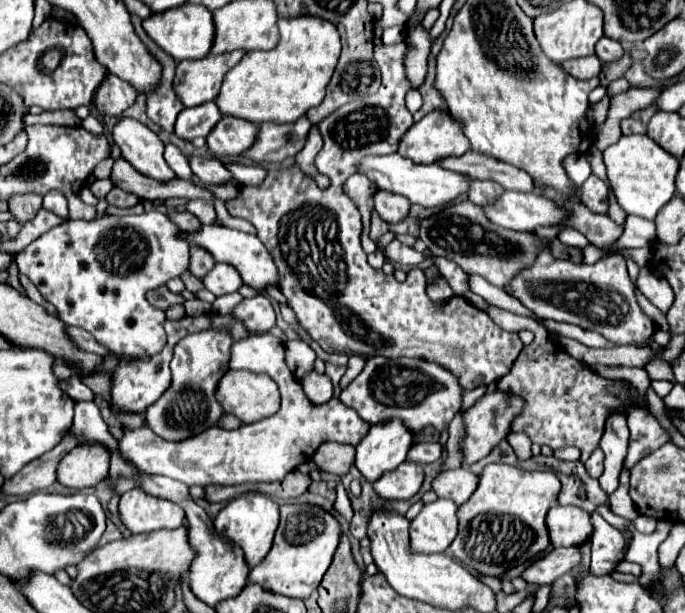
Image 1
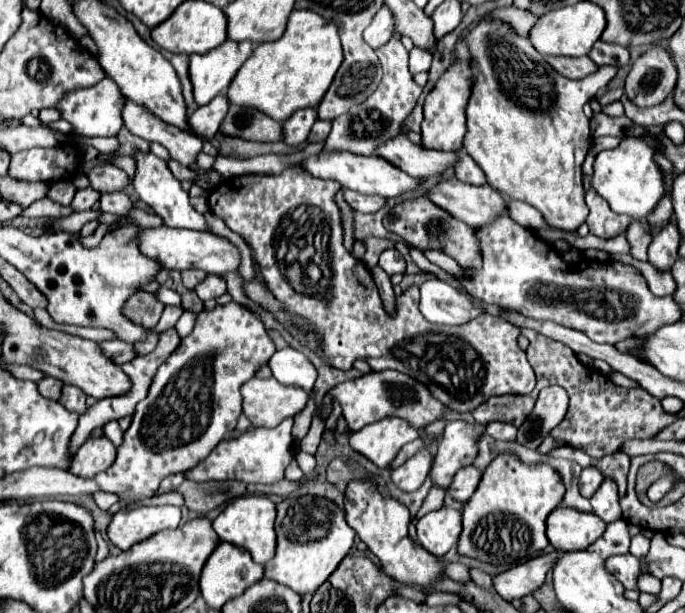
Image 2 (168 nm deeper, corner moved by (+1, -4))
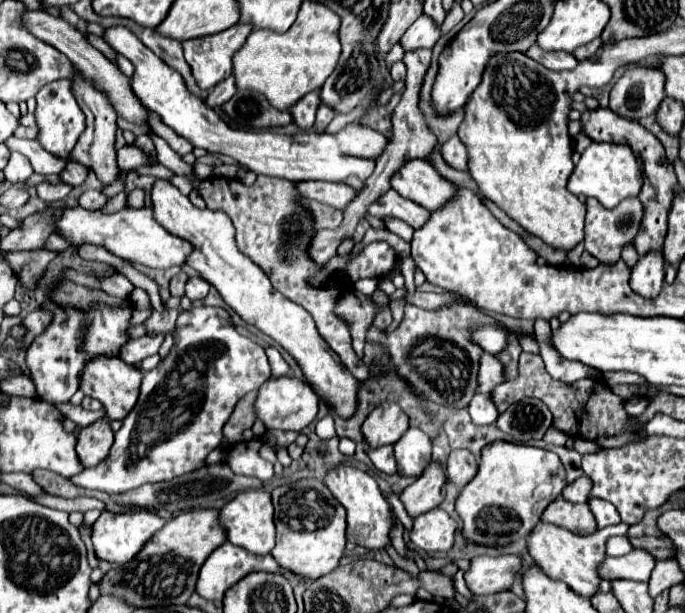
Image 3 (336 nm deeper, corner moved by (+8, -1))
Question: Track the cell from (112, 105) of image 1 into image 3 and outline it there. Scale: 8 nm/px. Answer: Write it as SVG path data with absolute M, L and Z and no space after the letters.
M56 80L52 84L46 84L36 94L36 122L38 122L38 142L52 154L58 154L62 158L68 158L68 152L74 148L76 140L86 128L86 116L82 108L76 104L76 96L72 92L72 80Z

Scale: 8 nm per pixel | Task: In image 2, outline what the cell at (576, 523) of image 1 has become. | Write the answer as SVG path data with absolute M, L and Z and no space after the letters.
M559 505L547 517L547 539L559 551L583 549L599 539L607 523L595 513L577 511L567 505Z

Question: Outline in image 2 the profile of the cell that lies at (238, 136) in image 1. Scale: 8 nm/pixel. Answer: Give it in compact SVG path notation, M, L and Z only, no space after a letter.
M241 105L229 107L229 113L221 123L221 131L225 135L243 137L249 141L281 141L283 137L281 123L275 123L269 115L265 115L259 109L241 107Z

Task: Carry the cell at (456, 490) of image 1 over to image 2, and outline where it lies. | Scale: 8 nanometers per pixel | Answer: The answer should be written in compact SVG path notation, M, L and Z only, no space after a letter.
M475 465L461 467L461 469L457 471L457 475L455 475L451 487L449 487L449 493L451 493L457 501L465 503L465 501L475 493L479 481L481 481L481 471L479 471Z

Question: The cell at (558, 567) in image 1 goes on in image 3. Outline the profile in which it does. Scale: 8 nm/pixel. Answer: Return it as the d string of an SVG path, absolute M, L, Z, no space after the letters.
M478 556L472 558L470 572L464 574L468 588L478 594L494 594L510 590L522 572L522 556Z

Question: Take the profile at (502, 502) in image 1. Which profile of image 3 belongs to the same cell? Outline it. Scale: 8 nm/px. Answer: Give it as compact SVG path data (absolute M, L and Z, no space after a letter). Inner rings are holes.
M496 440L482 450L478 474L466 484L456 500L456 512L462 520L462 538L482 546L508 546L516 540L528 538L532 528L540 522L544 508L564 490L566 474L560 458L554 452ZM532 516L532 528L522 526L522 518Z

